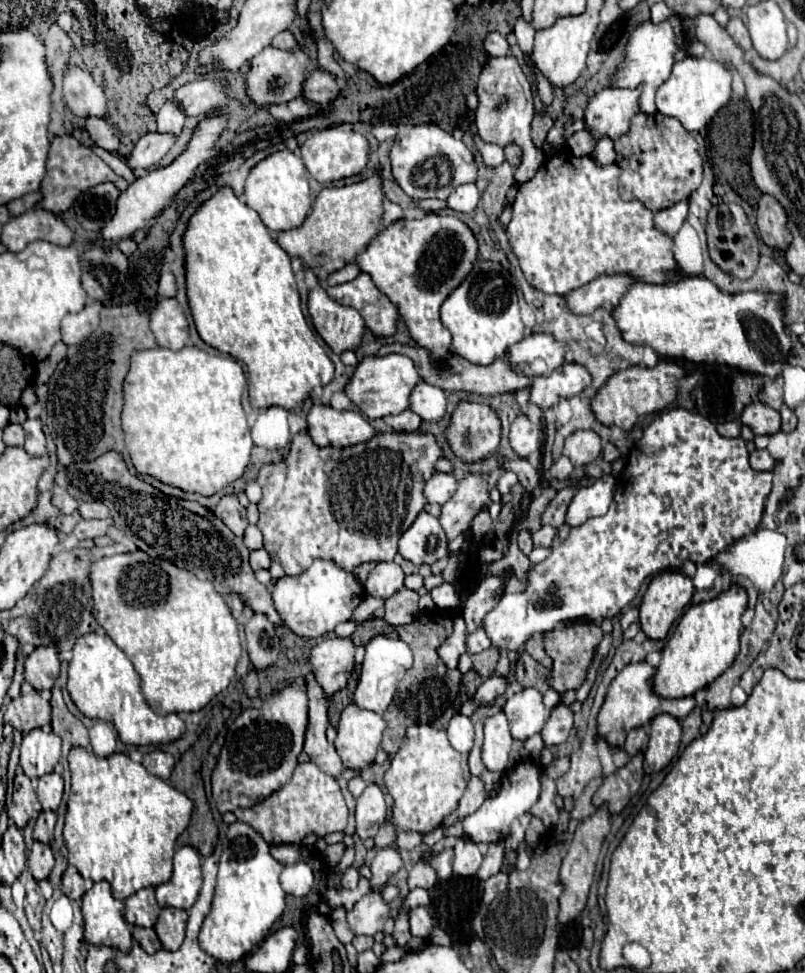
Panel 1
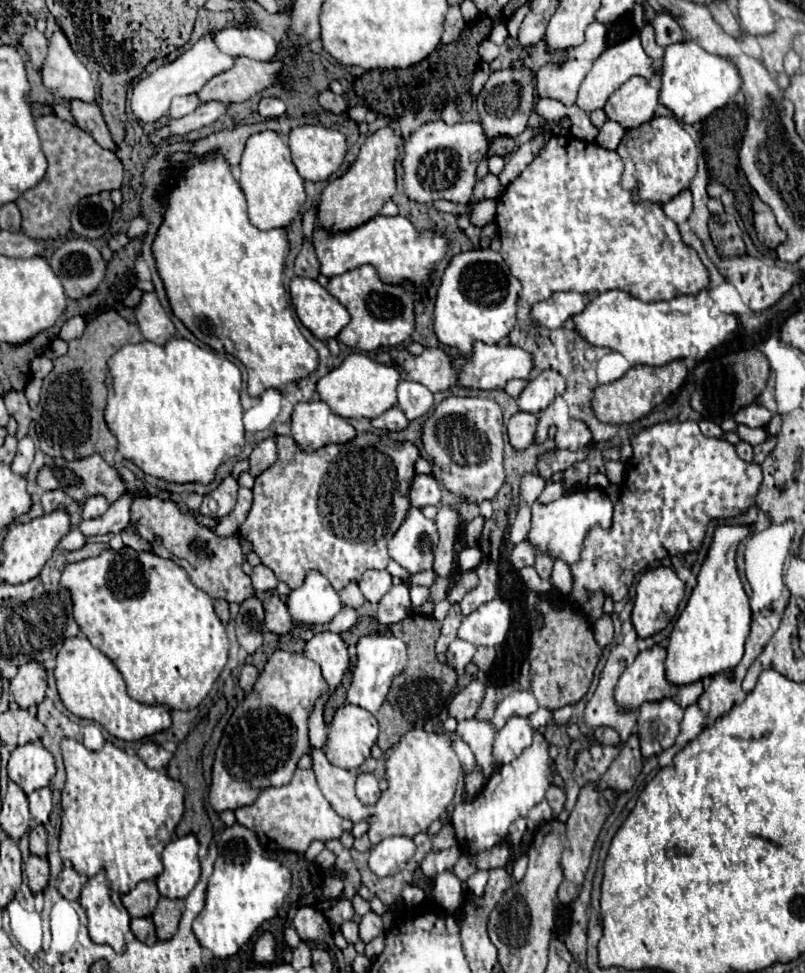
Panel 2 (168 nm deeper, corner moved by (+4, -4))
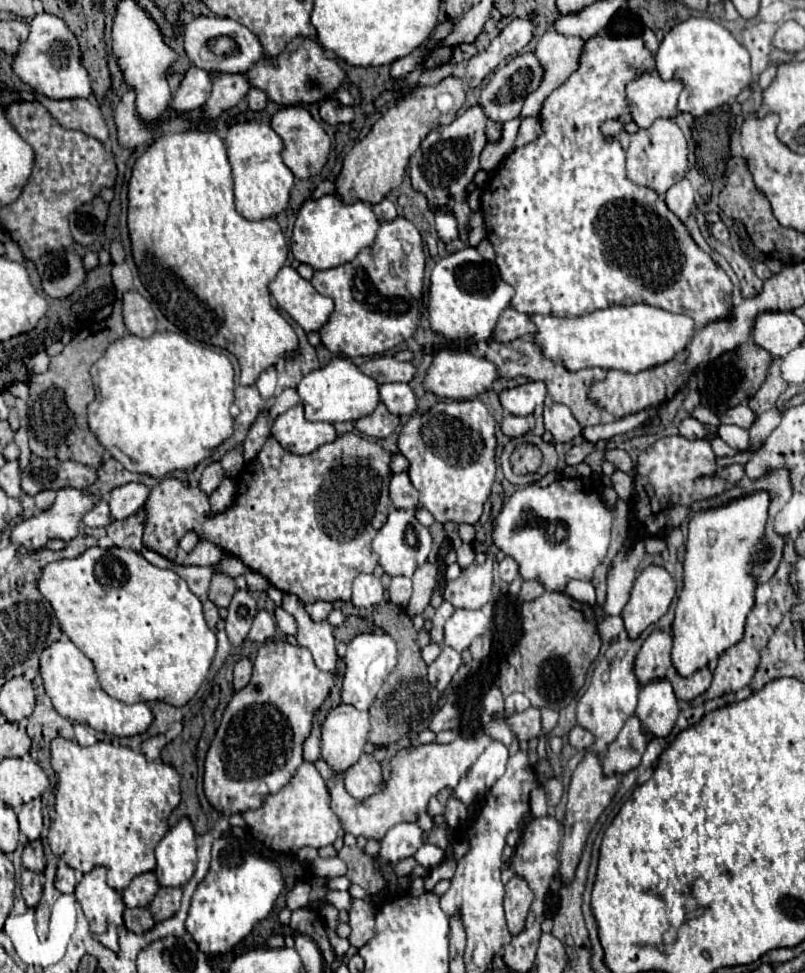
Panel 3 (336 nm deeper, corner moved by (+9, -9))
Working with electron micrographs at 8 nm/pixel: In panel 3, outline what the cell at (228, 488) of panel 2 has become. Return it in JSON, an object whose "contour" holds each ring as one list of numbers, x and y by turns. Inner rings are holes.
{"contour":[[211,462,211,464,203,470,203,476,201,476,201,480,199,480,201,490,203,490,205,494,211,494,211,492,219,486,219,482,221,482,223,476,225,476,225,472,223,472,221,464,219,464,219,462]]}

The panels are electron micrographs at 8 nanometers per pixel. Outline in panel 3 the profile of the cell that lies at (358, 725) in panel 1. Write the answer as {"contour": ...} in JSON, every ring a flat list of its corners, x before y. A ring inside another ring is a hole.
{"contour":[[339,704,337,708,329,710,325,722,321,724,321,758,327,760,337,772,345,772,363,754,367,734,369,734,369,712,361,712,349,704]]}

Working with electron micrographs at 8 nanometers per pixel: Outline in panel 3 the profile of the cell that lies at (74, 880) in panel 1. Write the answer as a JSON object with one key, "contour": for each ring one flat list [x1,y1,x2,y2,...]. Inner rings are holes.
{"contour":[[59,860,59,868,57,868,57,880,55,886,59,892,63,894,71,894,77,886,77,878,75,878,75,870,71,866,67,866,63,860]]}

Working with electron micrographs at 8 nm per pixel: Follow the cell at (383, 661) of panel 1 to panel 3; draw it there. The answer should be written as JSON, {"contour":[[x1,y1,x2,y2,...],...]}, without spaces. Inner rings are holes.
{"contour":[[357,634,349,644,347,644,347,654,345,654,345,676,343,676,343,702,355,706,357,710,369,710,373,704,383,680,387,674,395,668,397,664,397,646,395,640,389,634]]}

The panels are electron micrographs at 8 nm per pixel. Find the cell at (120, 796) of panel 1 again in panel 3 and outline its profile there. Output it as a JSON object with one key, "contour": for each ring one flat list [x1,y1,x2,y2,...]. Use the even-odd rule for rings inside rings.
{"contour":[[57,736,51,742,50,752,51,766,57,777,54,802,49,810,51,825,47,840,51,850,55,852,55,856,83,874,91,872,95,866,103,866,107,870,107,884,117,892,123,892,137,874,151,872,155,868,155,846,169,830,167,818,181,800,181,776,163,760,147,762,143,752,111,742,79,746,75,740]]}

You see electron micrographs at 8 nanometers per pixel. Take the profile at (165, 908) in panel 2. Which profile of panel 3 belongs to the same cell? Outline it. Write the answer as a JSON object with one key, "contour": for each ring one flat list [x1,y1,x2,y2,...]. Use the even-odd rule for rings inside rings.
{"contour":[[159,888,157,896,149,904,155,922,163,922,169,916,173,916,179,910,179,902,181,902,181,888]]}

